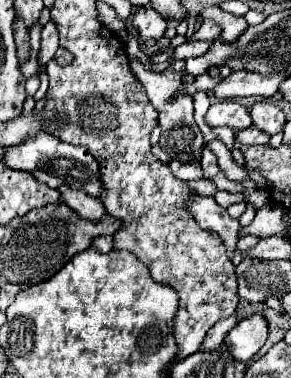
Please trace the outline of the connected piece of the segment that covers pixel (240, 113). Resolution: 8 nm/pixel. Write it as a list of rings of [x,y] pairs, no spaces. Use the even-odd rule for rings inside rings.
[[[220,101],[220,103],[210,105],[210,109],[206,113],[206,123],[212,127],[226,125],[234,131],[240,131],[240,129],[250,127],[252,119],[244,105],[240,105],[236,101]]]

